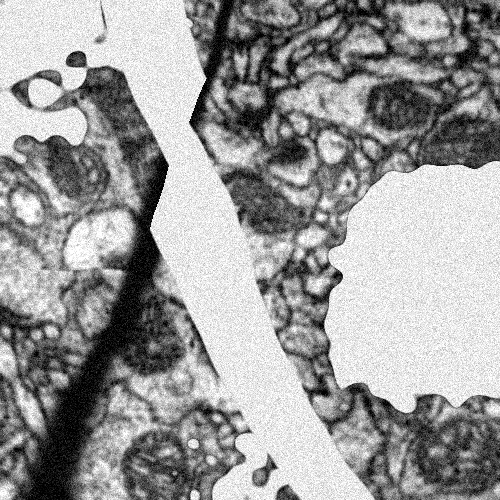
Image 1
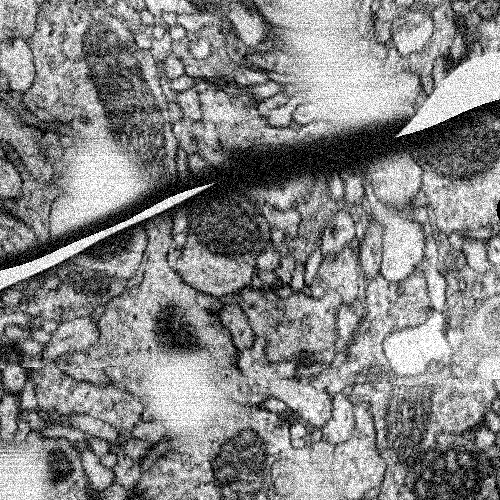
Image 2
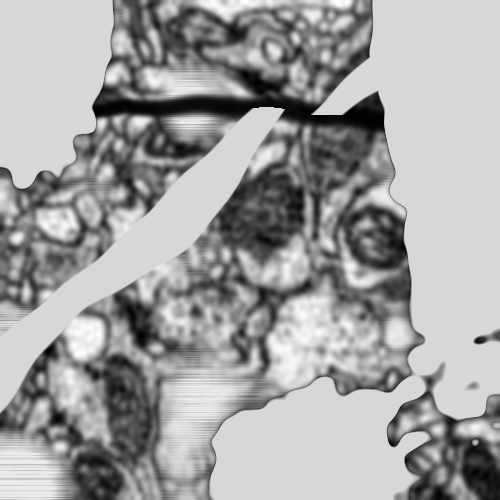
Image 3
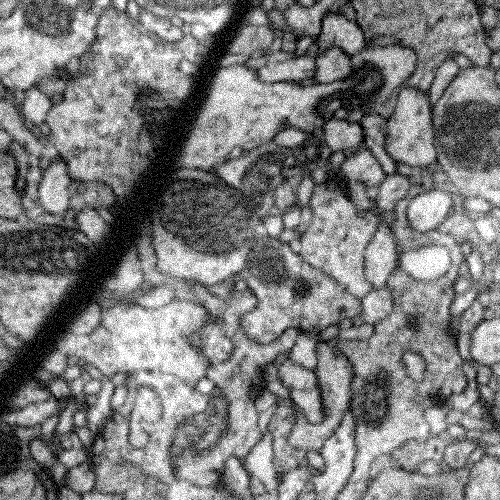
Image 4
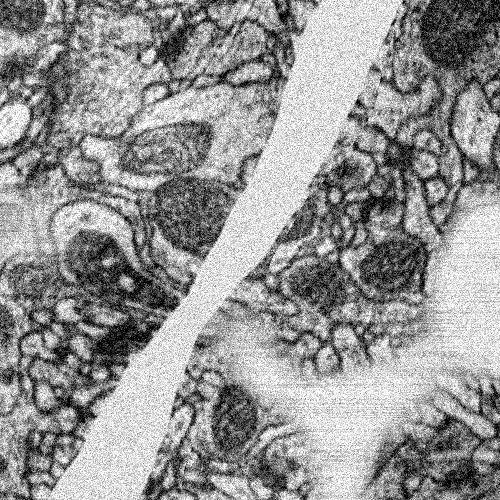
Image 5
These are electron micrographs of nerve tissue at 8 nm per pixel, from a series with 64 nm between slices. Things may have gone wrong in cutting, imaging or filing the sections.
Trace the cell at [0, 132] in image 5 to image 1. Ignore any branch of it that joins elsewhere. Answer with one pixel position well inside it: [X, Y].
[30, 210]

